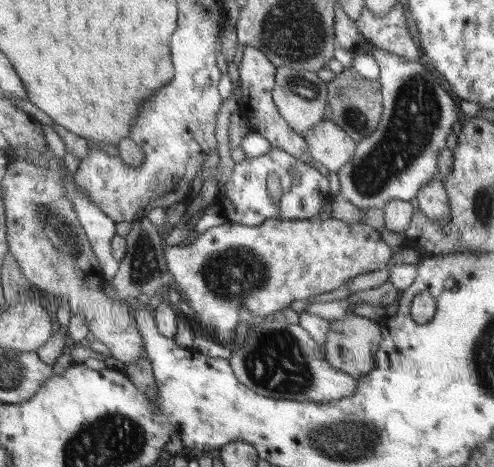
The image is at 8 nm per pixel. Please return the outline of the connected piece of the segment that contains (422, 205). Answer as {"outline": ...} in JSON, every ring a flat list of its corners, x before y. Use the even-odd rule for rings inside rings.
{"outline":[[441,178,430,180,428,184,420,188,419,194,415,197,418,200,419,210,430,220,440,224,446,224,450,220,450,197]]}

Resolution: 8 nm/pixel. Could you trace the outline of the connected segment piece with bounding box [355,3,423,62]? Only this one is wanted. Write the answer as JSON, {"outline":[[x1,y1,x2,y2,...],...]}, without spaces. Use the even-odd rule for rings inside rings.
{"outline":[[403,3,380,17,375,16,364,4,355,24,370,44,412,62,422,56,423,48,414,42,410,22,409,11]]}

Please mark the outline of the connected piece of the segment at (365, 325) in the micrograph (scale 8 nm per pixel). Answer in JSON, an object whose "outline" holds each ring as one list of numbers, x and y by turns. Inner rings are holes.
{"outline":[[352,310,350,315,345,315,341,319,330,321,330,327,326,331,326,343,324,344,324,359,337,370,358,380,361,376,368,375,377,366,375,356,382,346,382,327,372,319,358,315]]}

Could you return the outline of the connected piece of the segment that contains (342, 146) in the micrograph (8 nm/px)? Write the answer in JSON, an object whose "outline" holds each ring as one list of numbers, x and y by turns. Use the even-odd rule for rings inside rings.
{"outline":[[326,117,306,132,304,139,312,159,336,173,344,164,351,163,358,146,336,121]]}

